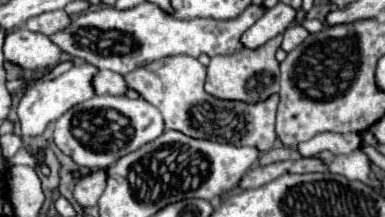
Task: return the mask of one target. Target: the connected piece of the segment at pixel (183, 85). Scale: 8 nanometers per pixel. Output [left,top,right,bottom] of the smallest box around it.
[125,55,279,151]

